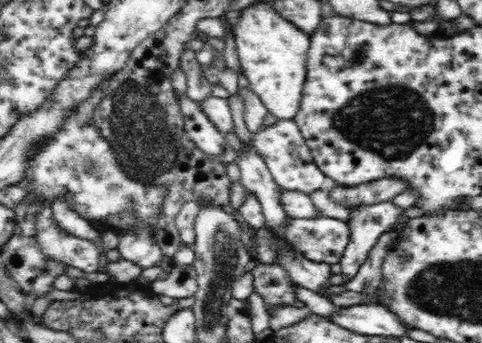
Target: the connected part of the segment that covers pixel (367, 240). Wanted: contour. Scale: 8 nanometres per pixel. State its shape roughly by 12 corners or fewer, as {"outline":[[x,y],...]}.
{"outline":[[392,202],[349,207],[339,262],[349,283],[379,236],[406,219]]}

